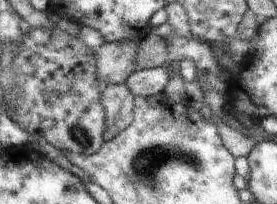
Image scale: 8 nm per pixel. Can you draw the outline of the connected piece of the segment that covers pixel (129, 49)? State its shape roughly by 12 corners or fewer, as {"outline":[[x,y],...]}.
{"outline":[[136,41],[104,43],[93,52],[103,87],[136,71]]}

